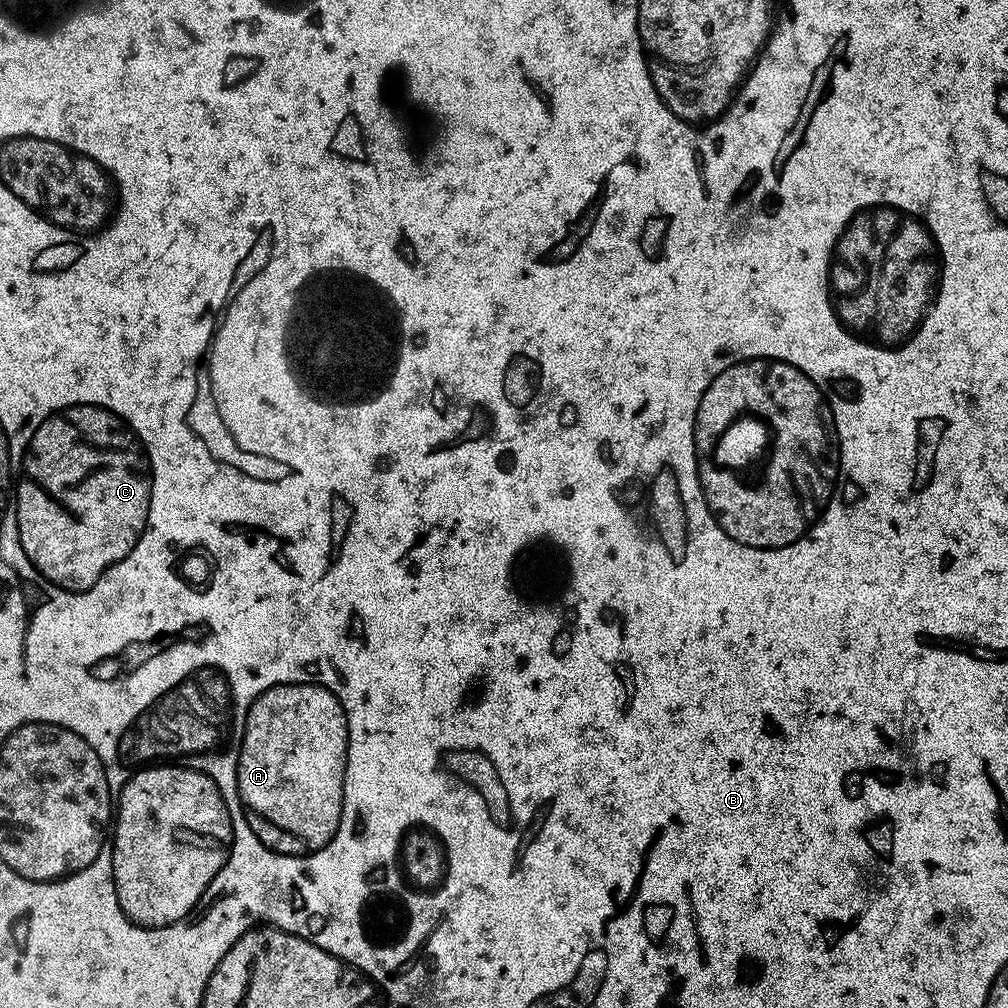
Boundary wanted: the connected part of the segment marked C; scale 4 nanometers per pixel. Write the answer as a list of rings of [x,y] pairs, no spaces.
[[[75,404],[47,416],[37,426],[24,453],[23,467],[32,480],[16,481],[16,525],[29,565],[37,568],[47,583],[57,584],[69,592],[92,588],[111,564],[134,550],[148,521],[152,477],[140,441],[132,429],[107,408]]]

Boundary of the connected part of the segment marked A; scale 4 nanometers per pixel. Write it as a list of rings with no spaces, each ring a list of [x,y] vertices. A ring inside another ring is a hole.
[[[272,680],[272,684],[260,684],[260,692],[252,692],[252,700],[248,700],[248,708],[244,708],[244,720],[240,720],[240,740],[236,740],[236,768],[232,768],[232,788],[236,788],[236,808],[240,808],[240,820],[244,820],[244,828],[252,832],[252,840],[268,852],[268,856],[280,856],[280,860],[312,860],[312,856],[320,856],[320,852],[328,852],[332,844],[336,844],[336,836],[340,836],[340,828],[344,828],[344,808],[348,808],[348,760],[352,760],[352,716],[348,716],[348,704],[340,700],[340,692],[336,688],[328,688],[324,680]]]

